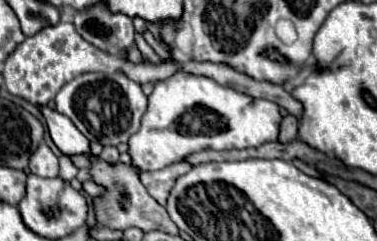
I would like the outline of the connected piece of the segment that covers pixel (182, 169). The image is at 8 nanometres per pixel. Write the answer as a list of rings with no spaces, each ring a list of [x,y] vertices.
[[[176,163],[176,165],[168,165],[164,169],[158,169],[158,171],[142,171],[140,173],[140,181],[142,185],[148,189],[148,193],[160,203],[160,205],[166,205],[166,199],[168,199],[168,193],[174,185],[174,181],[184,175],[192,165],[190,163]]]

